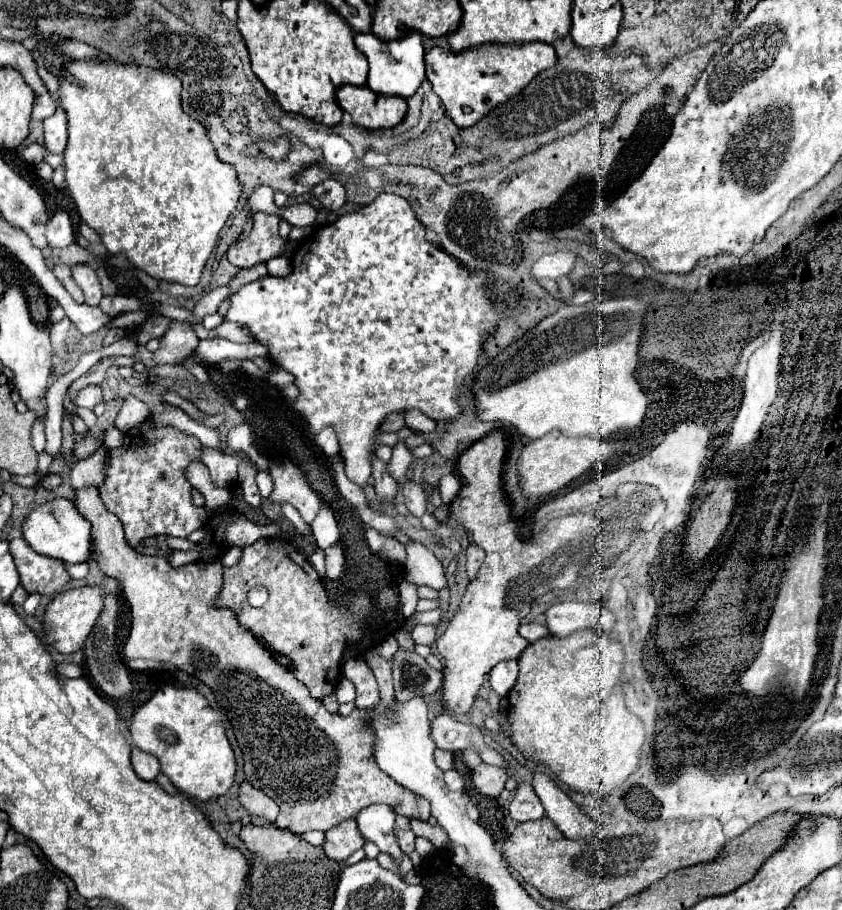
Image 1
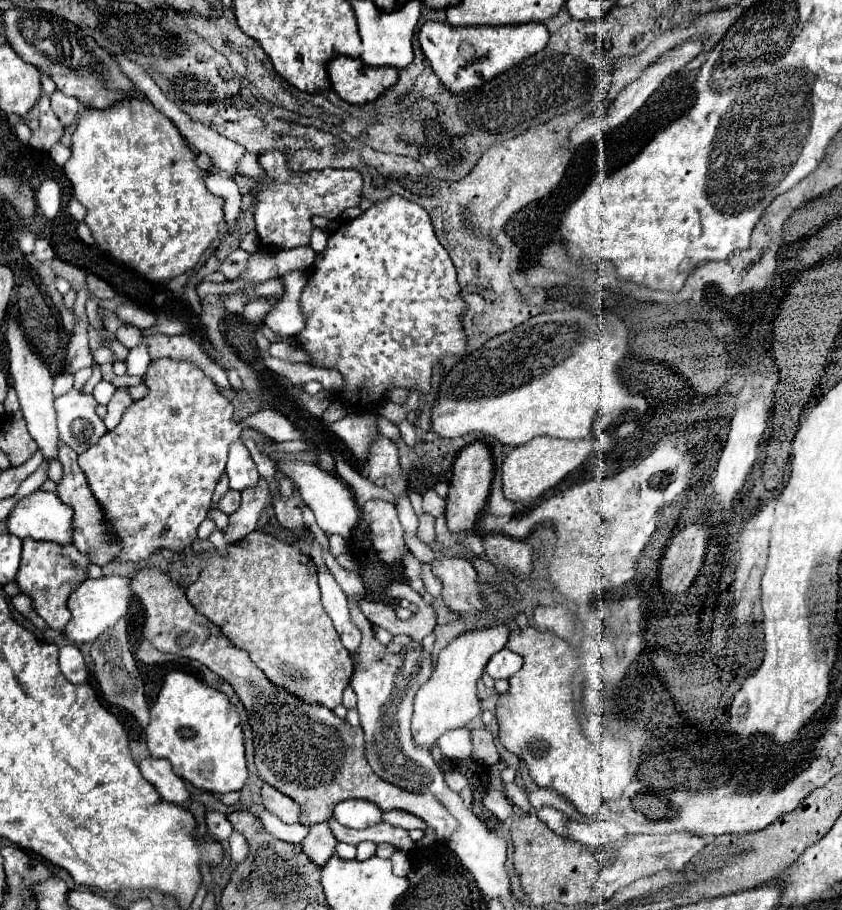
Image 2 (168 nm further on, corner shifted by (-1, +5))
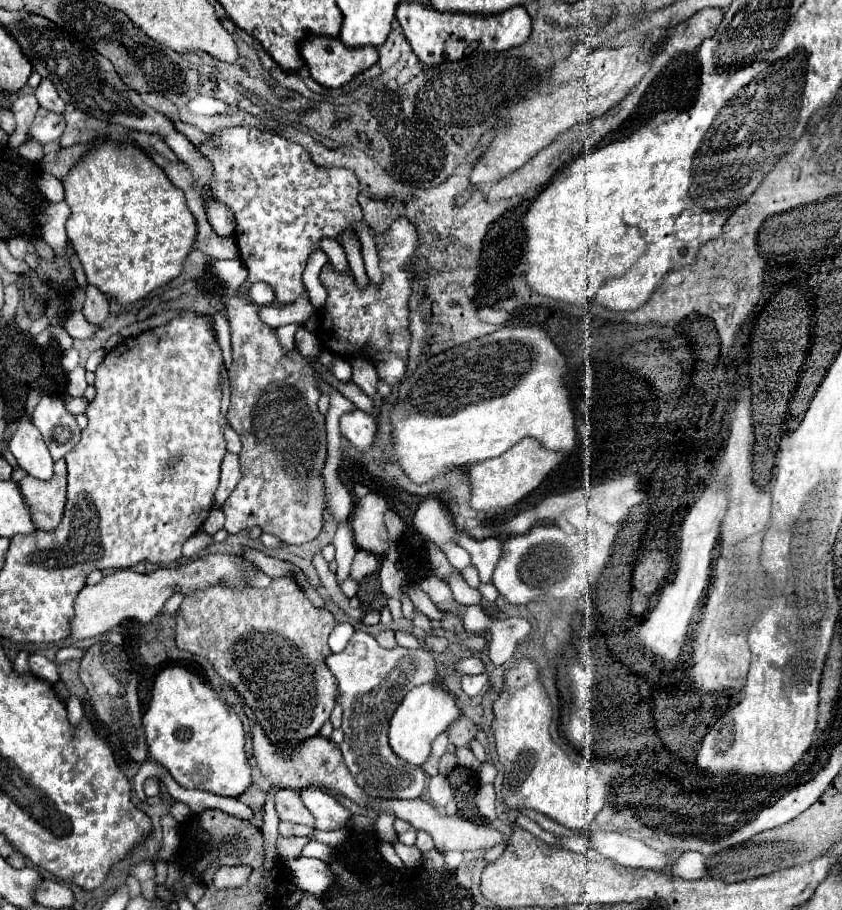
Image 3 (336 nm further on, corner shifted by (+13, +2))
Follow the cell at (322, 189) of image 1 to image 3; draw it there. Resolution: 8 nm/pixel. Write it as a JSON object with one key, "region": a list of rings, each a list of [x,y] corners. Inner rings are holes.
{"region":[[[235,126],[235,128],[223,128],[215,134],[209,134],[207,138],[213,144],[205,142],[205,144],[197,144],[195,148],[211,164],[213,174],[211,174],[209,186],[213,192],[213,200],[225,204],[233,212],[233,218],[237,224],[235,242],[239,246],[241,262],[245,264],[249,272],[249,278],[245,284],[251,286],[263,280],[273,286],[277,294],[277,300],[275,300],[277,304],[295,302],[305,292],[301,276],[309,256],[315,250],[319,250],[319,242],[323,238],[339,240],[339,236],[345,230],[355,232],[353,224],[363,220],[363,212],[357,202],[357,194],[359,194],[357,176],[347,168],[317,166],[303,146],[273,132]]]}

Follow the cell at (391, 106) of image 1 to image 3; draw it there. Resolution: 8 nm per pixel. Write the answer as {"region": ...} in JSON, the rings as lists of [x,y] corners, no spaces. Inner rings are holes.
{"region":[[[309,36],[305,38],[305,42],[299,42],[299,48],[301,48],[303,62],[309,74],[313,76],[313,80],[317,80],[321,86],[327,86],[327,88],[339,88],[347,84],[355,74],[363,72],[365,68],[377,62],[375,46],[361,46],[351,50],[349,46],[339,42],[339,38],[331,38],[331,36]]]}

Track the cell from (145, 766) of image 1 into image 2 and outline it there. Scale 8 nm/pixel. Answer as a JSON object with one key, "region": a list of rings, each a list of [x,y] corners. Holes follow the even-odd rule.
{"region":[[[147,757],[139,763],[139,771],[149,783],[153,783],[157,787],[159,795],[165,801],[173,801],[173,803],[183,805],[189,799],[185,781],[173,773],[171,763],[167,759]]]}

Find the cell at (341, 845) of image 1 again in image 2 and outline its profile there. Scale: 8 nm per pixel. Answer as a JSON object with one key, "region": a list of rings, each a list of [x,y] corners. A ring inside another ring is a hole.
{"region":[[[317,823],[309,827],[309,835],[303,839],[303,851],[311,861],[317,865],[325,865],[333,855],[337,847],[337,839],[329,827],[329,823]]]}

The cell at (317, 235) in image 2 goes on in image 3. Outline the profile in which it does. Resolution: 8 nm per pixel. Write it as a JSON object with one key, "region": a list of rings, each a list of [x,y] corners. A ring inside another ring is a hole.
{"region":[[[319,250],[317,254],[313,254],[313,258],[309,258],[309,266],[305,268],[305,274],[303,274],[303,282],[305,282],[307,294],[309,294],[309,302],[313,304],[313,308],[319,314],[323,312],[325,302],[327,302],[327,290],[319,280],[319,274],[321,274],[325,264],[327,264],[327,254],[323,250]]]}

